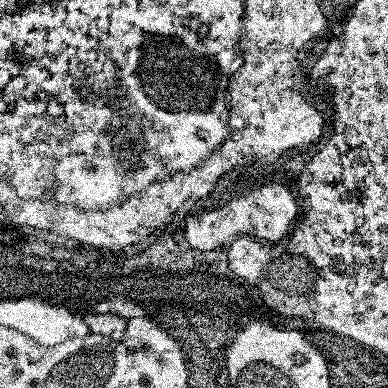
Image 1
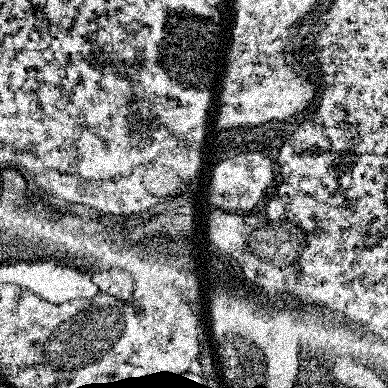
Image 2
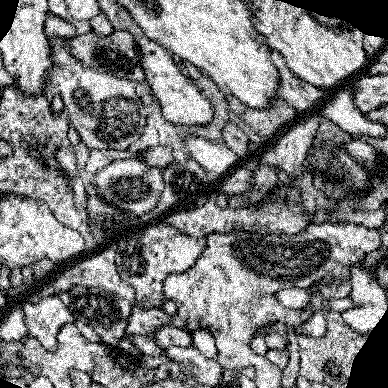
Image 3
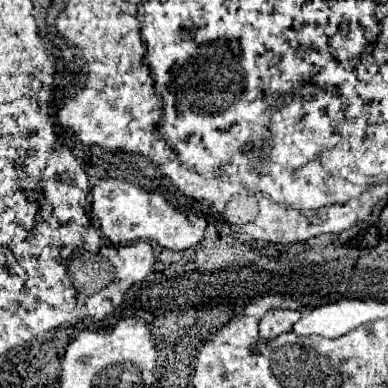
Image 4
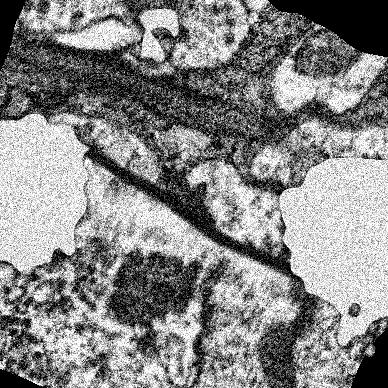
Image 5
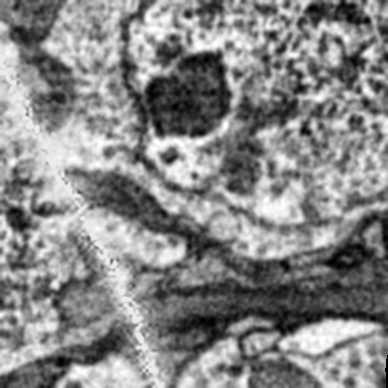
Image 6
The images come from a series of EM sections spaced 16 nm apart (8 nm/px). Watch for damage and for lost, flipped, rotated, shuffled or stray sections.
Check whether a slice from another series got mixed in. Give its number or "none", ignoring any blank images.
3

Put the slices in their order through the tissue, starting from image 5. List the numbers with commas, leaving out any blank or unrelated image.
5, 4, 2, 6, 1

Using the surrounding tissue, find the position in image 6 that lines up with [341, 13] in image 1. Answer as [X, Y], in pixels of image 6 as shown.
[27, 36]

